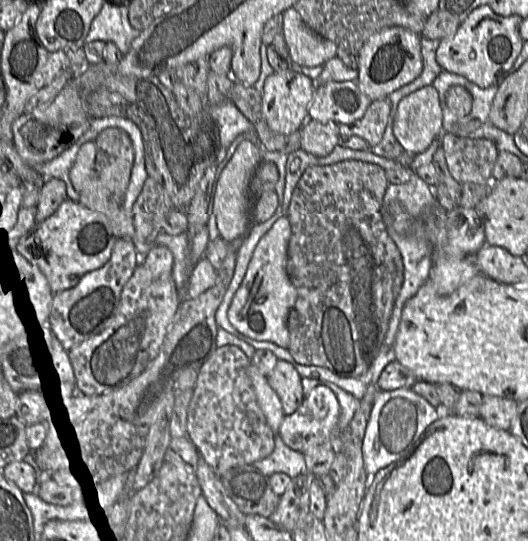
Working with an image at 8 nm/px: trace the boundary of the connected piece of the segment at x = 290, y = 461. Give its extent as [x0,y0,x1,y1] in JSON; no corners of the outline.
[253,434,306,478]

